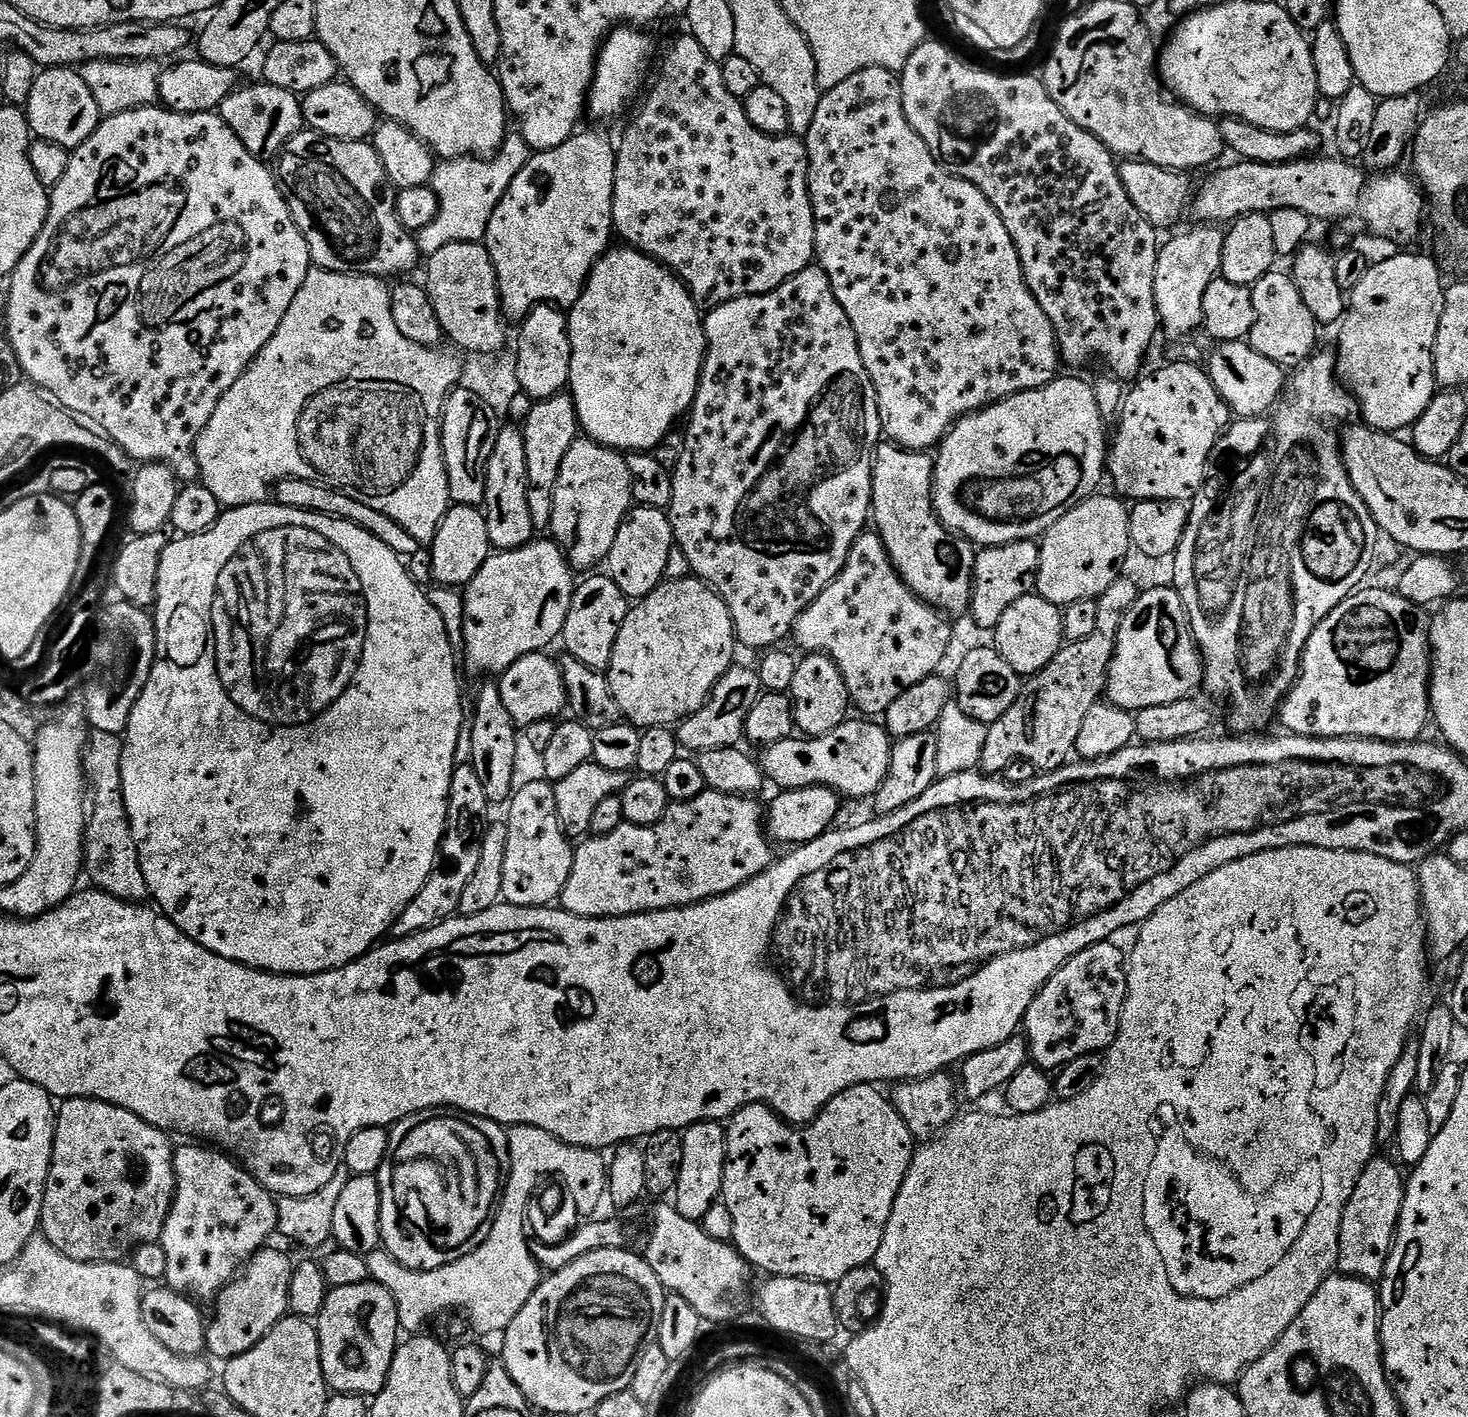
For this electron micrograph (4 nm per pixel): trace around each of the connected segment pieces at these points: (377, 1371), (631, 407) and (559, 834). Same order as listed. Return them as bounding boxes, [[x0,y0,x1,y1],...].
[[314,1282,402,1398],[567,246,708,454],[500,778,570,908]]

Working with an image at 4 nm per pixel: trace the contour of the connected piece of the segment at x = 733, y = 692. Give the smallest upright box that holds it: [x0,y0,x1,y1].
[675,666,762,754]

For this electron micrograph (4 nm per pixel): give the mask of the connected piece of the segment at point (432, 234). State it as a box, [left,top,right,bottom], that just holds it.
[418,134,530,257]

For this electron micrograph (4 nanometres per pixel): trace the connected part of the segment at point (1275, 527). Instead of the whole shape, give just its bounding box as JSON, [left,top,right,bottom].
[1170,351,1378,734]

